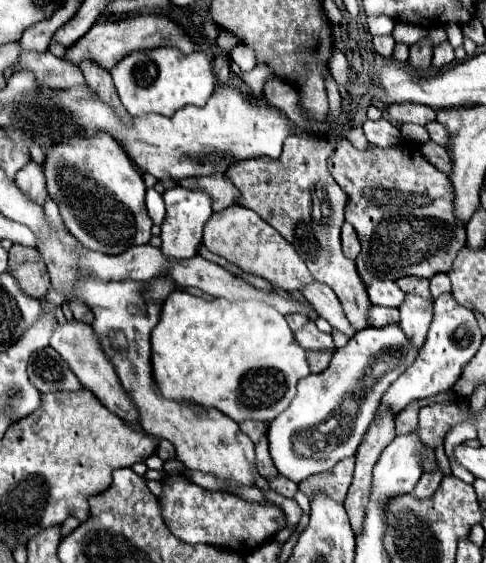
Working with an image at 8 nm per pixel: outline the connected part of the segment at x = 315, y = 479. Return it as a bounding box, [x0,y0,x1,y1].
[299,456,355,502]

